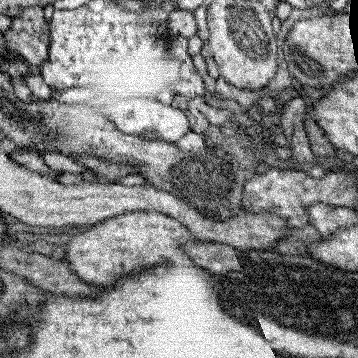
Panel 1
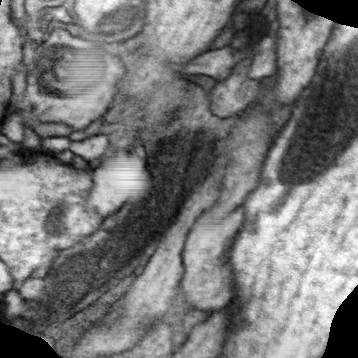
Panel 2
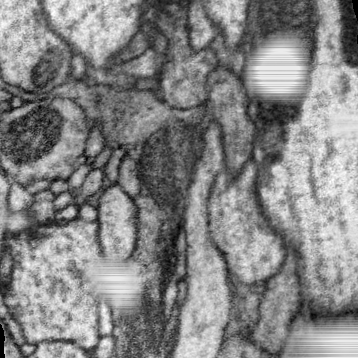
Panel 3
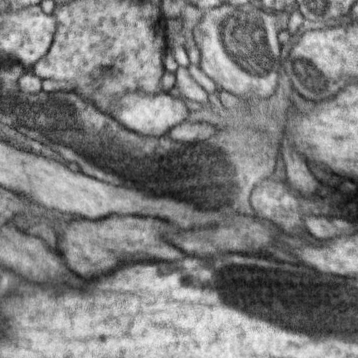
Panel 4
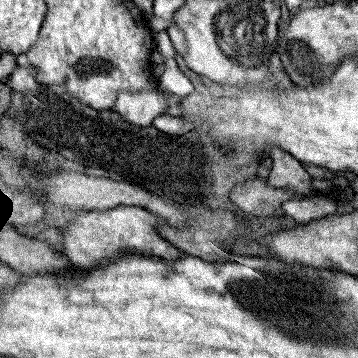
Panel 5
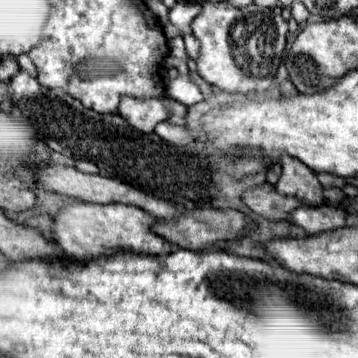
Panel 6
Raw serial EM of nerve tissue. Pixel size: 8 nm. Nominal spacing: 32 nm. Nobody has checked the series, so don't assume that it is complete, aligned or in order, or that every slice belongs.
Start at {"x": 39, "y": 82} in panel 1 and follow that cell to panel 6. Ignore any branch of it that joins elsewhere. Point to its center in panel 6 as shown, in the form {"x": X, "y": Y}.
{"x": 23, "y": 85}

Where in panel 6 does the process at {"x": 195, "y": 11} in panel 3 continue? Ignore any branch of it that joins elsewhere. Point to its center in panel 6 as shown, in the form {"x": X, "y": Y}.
{"x": 315, "y": 220}

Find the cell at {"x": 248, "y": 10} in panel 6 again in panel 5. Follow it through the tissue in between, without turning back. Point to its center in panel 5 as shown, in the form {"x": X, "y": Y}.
{"x": 232, "y": 41}

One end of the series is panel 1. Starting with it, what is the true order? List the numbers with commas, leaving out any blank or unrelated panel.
1, 3, 4, 2, 5, 6

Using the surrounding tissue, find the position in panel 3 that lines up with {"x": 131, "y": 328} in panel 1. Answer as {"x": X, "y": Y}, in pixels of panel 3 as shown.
{"x": 323, "y": 198}

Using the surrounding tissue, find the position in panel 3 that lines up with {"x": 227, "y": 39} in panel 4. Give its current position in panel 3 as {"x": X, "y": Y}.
{"x": 32, "y": 154}

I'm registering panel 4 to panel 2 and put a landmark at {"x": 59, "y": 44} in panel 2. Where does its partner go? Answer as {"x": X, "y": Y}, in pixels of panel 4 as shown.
{"x": 265, "y": 25}

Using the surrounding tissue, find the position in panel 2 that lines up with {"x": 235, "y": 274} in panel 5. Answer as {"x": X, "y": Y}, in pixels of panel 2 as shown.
{"x": 276, "y": 166}

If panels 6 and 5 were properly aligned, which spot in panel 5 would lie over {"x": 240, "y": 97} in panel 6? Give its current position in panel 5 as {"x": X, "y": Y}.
{"x": 230, "y": 87}

